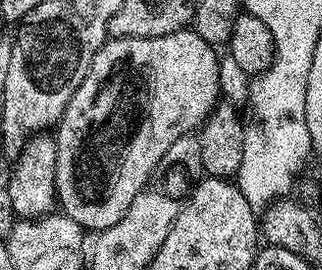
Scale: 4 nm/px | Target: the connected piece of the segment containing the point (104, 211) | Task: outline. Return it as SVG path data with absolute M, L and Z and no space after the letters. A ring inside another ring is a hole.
M191 29L162 37L109 38L104 42L94 53L82 85L70 97L54 135L58 151L54 181L59 210L88 233L99 233L114 225L130 209L130 201L149 186L148 178L156 166L164 163L166 149L178 137L193 134L216 106L221 98L219 63L217 48L202 41ZM124 123L136 126L129 139L124 139Z

